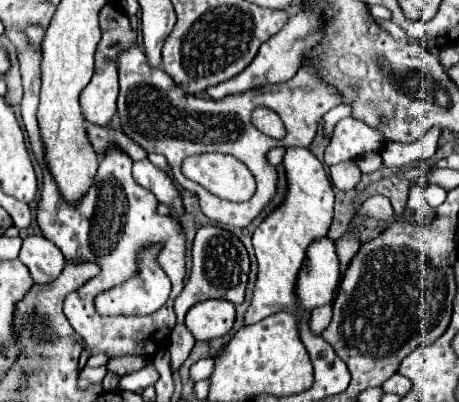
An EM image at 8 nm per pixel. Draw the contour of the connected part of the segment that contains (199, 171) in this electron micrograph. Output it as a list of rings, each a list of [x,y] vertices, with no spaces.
[[[229,154],[189,156],[183,160],[183,174],[211,194],[231,202],[245,202],[256,191],[255,178],[249,168]]]

